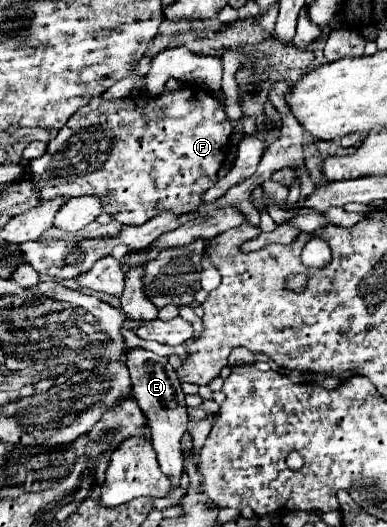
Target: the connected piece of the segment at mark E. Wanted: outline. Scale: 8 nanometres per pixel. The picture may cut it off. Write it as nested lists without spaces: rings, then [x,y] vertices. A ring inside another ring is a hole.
[[[143,348],[127,350],[127,368],[131,372],[135,400],[151,428],[151,444],[157,452],[159,466],[163,468],[163,472],[167,472],[167,476],[171,476],[171,480],[175,480],[175,488],[177,488],[181,472],[183,472],[183,456],[179,450],[179,440],[181,440],[183,432],[187,430],[187,422],[189,422],[181,382],[177,380],[177,374],[175,374],[173,366],[167,362],[167,358],[157,356]]]

